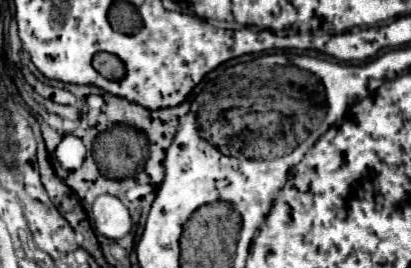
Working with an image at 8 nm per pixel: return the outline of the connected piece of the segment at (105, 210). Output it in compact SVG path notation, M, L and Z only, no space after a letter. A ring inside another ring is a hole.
M110 194L98 196L94 200L92 220L94 220L96 230L110 240L118 240L118 238L126 236L132 228L128 208L116 196L110 196Z

